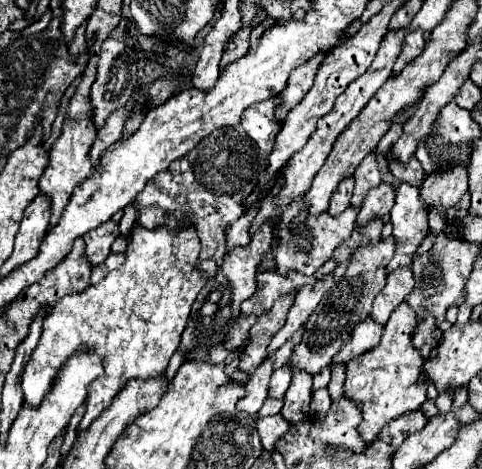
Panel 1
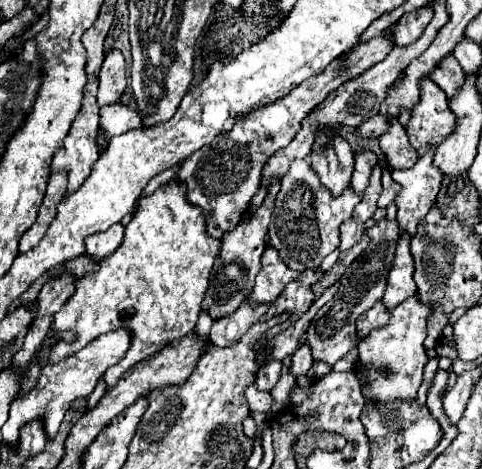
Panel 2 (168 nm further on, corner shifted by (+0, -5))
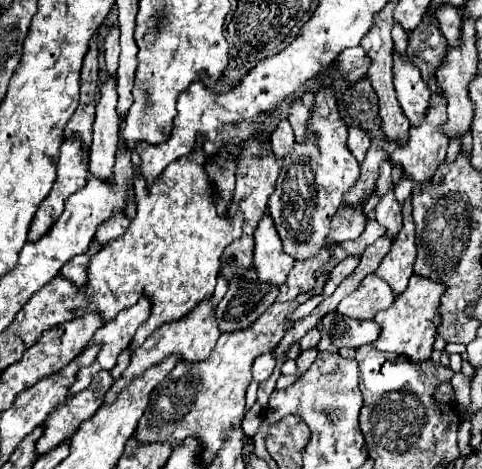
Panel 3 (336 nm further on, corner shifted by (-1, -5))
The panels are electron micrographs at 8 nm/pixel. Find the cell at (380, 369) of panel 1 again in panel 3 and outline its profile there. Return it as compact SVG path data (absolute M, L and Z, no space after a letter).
M412 274L408 288L400 296L396 296L394 304L388 310L378 312L374 316L376 324L380 324L380 336L372 346L376 346L380 352L398 352L402 356L408 356L414 362L428 360L436 338L436 326L440 324L438 306L442 294L444 294L442 284Z

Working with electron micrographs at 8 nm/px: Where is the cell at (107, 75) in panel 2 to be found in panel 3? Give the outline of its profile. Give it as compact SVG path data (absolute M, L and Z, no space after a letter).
M114 26L104 42L104 58L106 58L106 68L110 76L116 76L116 68L118 68L118 56L120 56L120 44L118 44L118 36L120 30L118 26Z

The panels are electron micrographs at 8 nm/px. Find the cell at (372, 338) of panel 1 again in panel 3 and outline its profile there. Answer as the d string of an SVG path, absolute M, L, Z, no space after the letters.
M368 274L360 282L358 290L338 304L338 312L352 316L356 320L370 320L376 316L376 312L388 310L392 302L394 292L390 290L390 286L382 278Z

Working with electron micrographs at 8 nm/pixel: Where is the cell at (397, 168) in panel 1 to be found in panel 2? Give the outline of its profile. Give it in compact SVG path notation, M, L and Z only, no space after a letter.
M389 120L389 122L391 124L387 132L379 136L381 150L391 168L411 168L411 164L415 164L417 160L417 152L409 144L405 128L399 124L399 120Z

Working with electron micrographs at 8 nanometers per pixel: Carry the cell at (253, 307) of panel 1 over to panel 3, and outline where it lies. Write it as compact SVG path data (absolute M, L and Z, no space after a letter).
M268 214L262 216L256 232L254 232L256 248L254 248L254 268L266 284L284 284L288 272L292 270L292 256L282 252L282 244L278 232Z

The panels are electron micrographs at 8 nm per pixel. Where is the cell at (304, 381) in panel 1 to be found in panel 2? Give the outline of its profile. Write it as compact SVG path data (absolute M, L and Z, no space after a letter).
M303 344L295 354L293 354L293 364L291 364L291 372L295 376L307 374L307 370L313 364L313 356L311 356L311 348L307 344Z

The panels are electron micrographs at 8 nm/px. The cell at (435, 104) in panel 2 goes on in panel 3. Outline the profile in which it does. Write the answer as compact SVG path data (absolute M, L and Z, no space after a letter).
M394 56L394 86L398 102L412 126L422 124L430 108L430 88L422 80L420 70L402 56Z

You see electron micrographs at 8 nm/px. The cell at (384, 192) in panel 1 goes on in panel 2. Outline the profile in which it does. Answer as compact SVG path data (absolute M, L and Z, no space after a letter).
M383 168L383 180L381 182L383 182L383 192L379 196L379 206L387 206L399 194L399 184L395 180L391 180L389 168Z

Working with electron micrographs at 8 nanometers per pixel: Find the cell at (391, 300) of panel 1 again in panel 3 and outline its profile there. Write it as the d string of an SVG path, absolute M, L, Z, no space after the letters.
M406 200L402 208L404 226L396 236L390 252L380 262L376 276L390 284L394 294L404 292L408 286L408 278L412 276L412 264L416 260L416 242L414 242L414 224L412 224L412 204Z

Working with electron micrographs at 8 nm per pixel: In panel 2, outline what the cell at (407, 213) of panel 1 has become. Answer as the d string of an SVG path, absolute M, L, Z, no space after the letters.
M429 148L413 168L409 170L391 170L391 176L395 182L401 184L401 192L395 198L397 204L397 222L401 232L407 232L409 236L415 234L415 228L419 220L429 212L431 204L435 202L441 182L443 182L443 172L433 166L433 154L435 148Z

